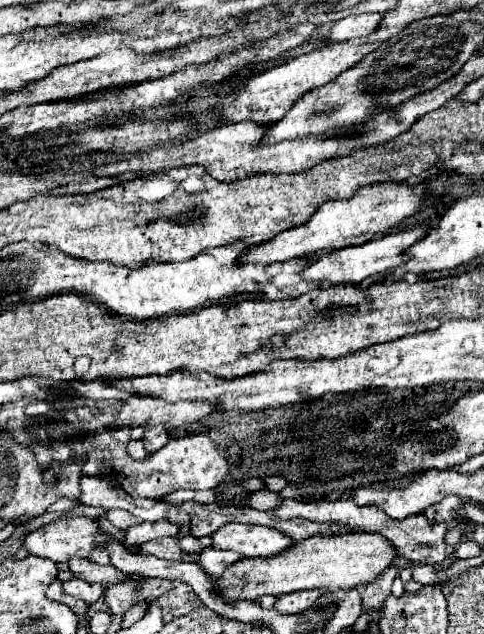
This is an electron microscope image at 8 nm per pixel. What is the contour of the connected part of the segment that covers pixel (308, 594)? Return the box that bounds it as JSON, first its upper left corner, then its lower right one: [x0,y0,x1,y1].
[273,591,323,613]

